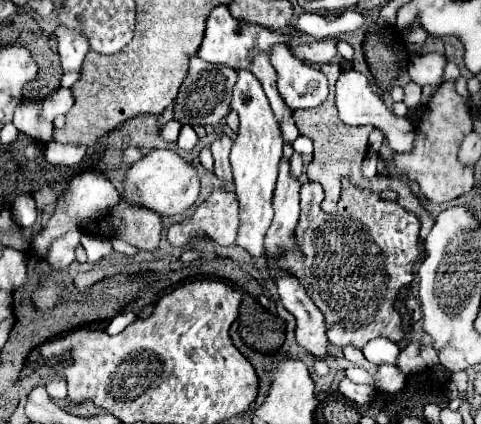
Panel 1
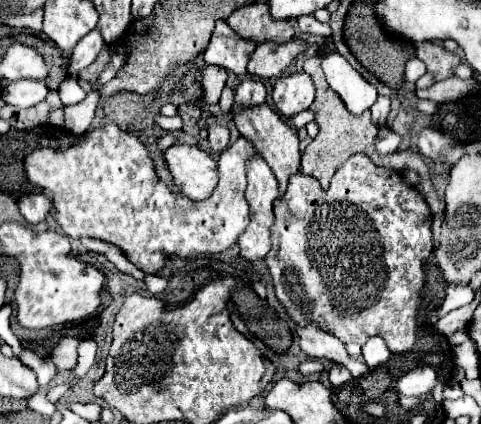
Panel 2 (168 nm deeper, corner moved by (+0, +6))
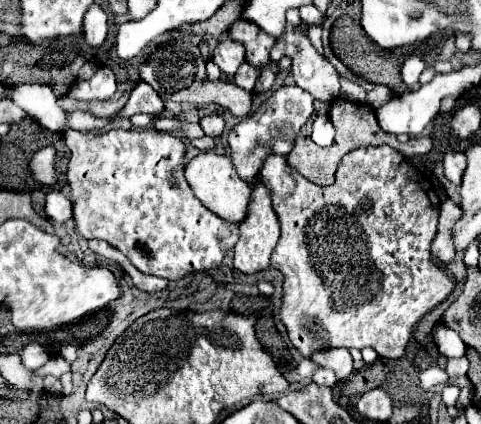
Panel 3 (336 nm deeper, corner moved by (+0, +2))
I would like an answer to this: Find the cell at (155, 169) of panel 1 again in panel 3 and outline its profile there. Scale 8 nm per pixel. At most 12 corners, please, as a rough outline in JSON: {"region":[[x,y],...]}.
{"region":[[214,151],[186,163],[186,181],[204,205],[242,223],[252,185]]}

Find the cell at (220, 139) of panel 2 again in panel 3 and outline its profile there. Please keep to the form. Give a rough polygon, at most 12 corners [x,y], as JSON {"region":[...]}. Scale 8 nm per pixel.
{"region":[[220,115],[200,119],[200,127],[210,137],[220,137],[224,119]]}

